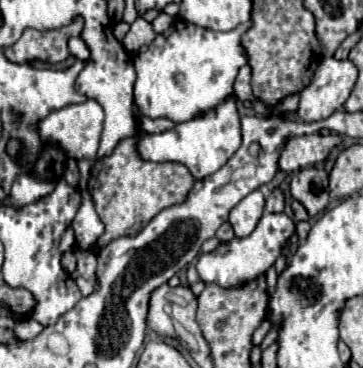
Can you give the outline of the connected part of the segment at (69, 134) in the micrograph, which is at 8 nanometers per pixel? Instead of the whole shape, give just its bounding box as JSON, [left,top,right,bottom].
[39,100,103,160]

